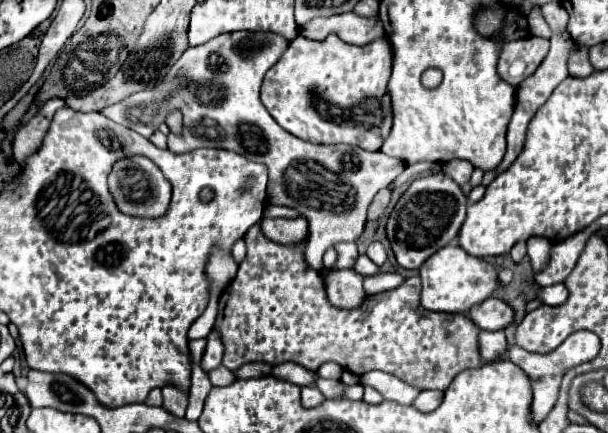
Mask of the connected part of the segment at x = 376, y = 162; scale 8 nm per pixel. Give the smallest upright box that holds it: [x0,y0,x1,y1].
[153,32,405,272]

